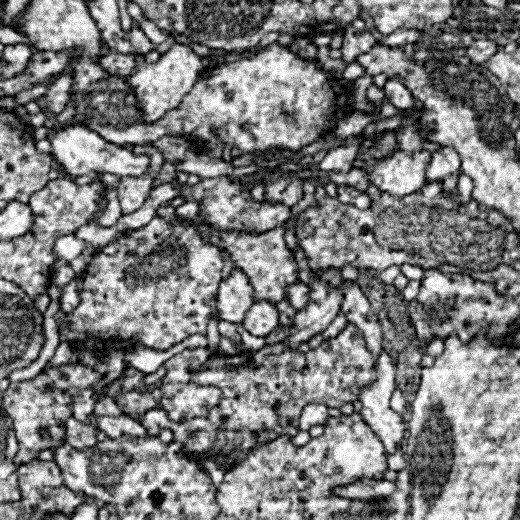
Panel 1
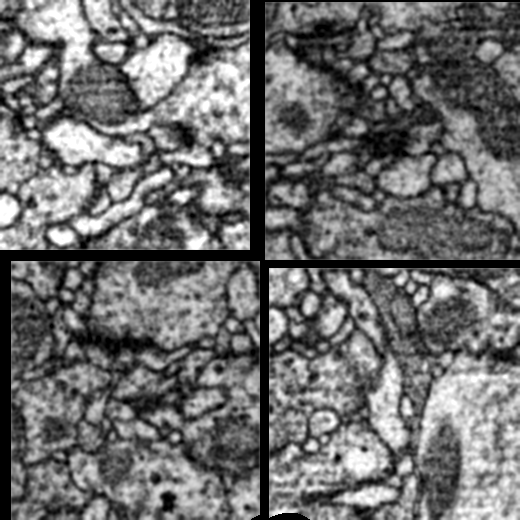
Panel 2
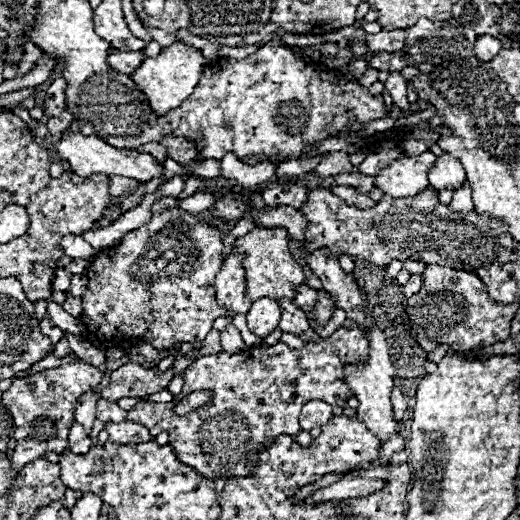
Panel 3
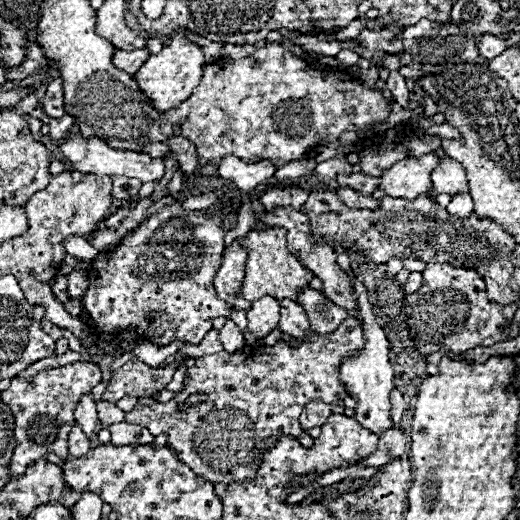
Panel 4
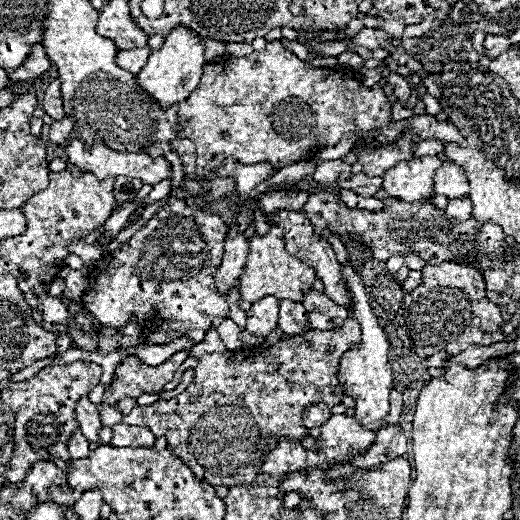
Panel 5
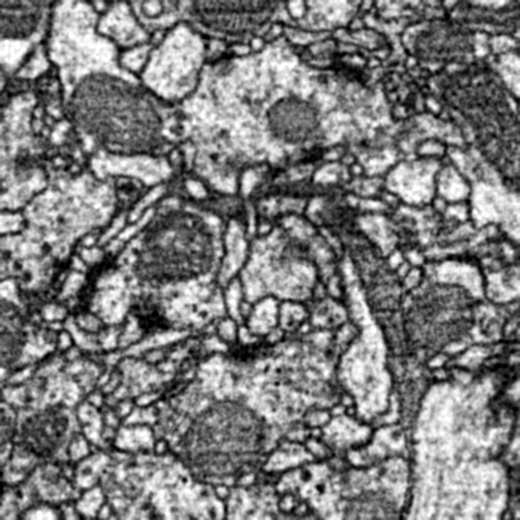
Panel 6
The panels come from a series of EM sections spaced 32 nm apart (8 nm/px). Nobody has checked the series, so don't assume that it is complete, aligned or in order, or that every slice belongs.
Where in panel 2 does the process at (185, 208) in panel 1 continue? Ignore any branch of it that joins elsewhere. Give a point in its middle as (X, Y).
(183, 195)

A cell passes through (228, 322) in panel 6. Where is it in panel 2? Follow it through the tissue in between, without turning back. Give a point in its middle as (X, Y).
(241, 344)

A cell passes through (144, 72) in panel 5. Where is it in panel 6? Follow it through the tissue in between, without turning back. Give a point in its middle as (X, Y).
(171, 74)

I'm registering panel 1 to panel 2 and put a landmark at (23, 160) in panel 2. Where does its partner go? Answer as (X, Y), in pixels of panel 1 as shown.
(33, 171)

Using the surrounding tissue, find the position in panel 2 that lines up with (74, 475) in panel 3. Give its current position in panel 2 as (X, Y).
(84, 475)

